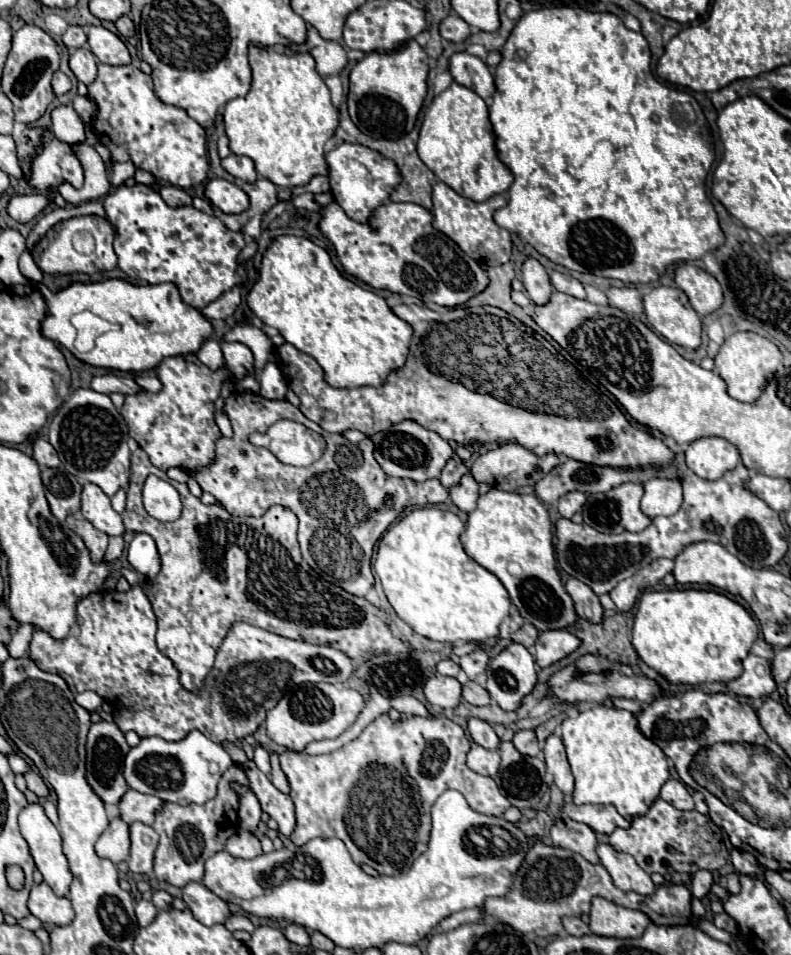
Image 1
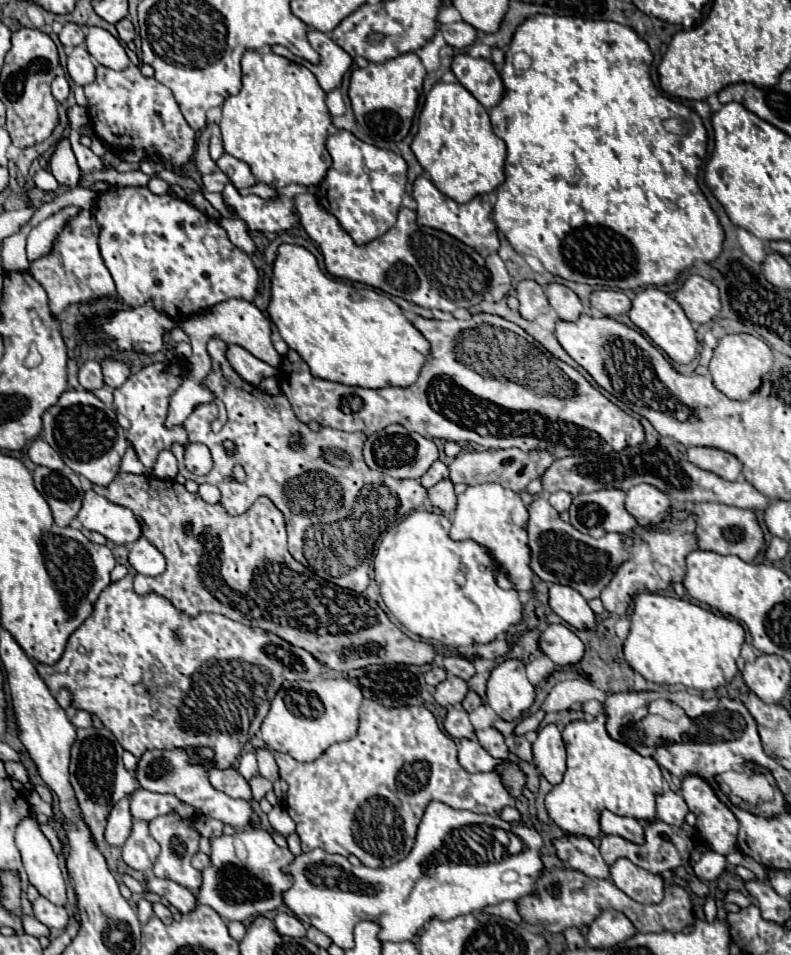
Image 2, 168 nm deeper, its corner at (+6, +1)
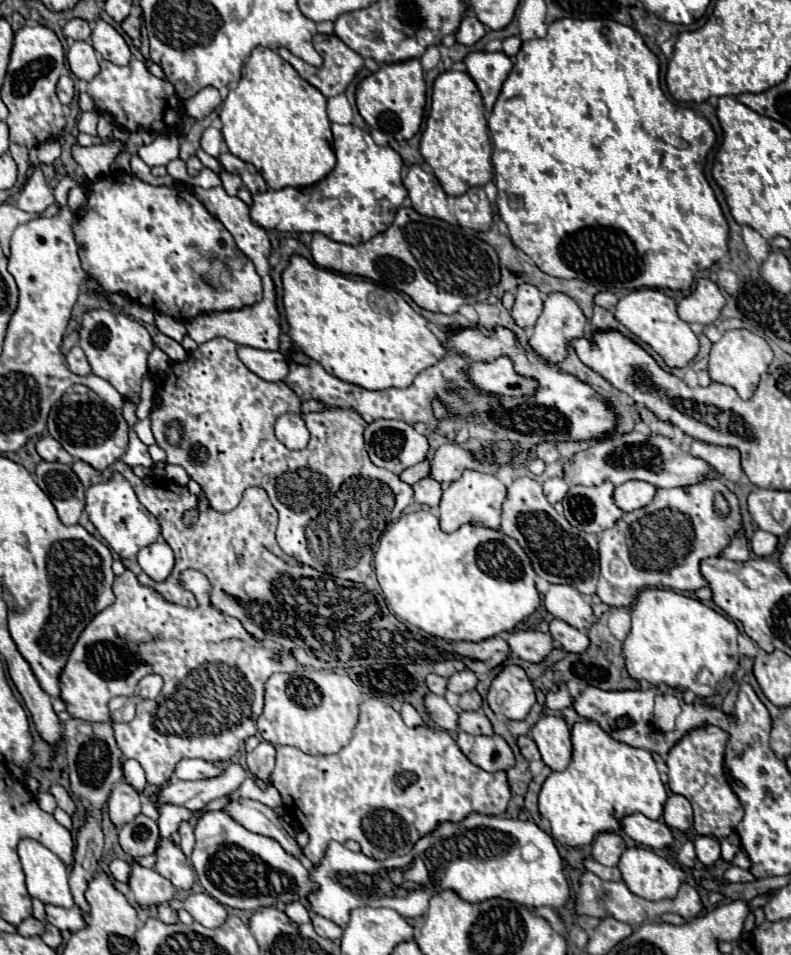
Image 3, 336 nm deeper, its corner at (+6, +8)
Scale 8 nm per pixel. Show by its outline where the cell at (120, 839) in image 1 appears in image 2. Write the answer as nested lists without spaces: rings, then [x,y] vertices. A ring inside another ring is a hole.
[[[123,798],[121,802],[117,802],[107,818],[107,828],[105,828],[105,842],[109,846],[123,846],[123,842],[127,840],[127,834],[131,832],[131,812],[129,812],[129,800]]]

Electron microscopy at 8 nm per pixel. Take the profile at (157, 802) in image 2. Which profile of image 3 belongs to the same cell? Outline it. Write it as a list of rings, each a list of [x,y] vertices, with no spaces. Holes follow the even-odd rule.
[[[231,763],[221,771],[221,775],[211,779],[201,779],[201,781],[175,779],[171,781],[171,785],[163,787],[159,795],[151,797],[151,801],[167,801],[173,805],[181,805],[189,811],[195,811],[205,807],[209,801],[235,791],[247,775],[249,773],[245,771],[245,767],[241,767],[239,763]]]

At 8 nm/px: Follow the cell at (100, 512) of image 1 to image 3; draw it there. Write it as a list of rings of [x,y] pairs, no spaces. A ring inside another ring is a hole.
[[[113,473],[111,479],[87,489],[85,511],[89,513],[91,523],[95,525],[99,535],[115,553],[119,553],[121,559],[135,557],[143,547],[157,543],[161,537],[159,521],[139,503],[133,487],[121,473]]]

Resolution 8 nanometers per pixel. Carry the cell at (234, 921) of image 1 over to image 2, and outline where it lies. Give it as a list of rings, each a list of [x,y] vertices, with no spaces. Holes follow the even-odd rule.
[[[245,830],[233,836],[211,838],[211,866],[203,870],[199,904],[211,906],[225,922],[245,922],[247,918],[283,906],[281,892],[291,886],[291,878],[281,872],[293,854],[279,848],[265,830]]]

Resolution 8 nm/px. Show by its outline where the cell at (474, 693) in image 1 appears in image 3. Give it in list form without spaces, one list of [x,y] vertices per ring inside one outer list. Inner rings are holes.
[[[469,691],[469,693],[463,693],[461,695],[461,701],[459,701],[459,707],[463,709],[463,711],[477,711],[477,709],[481,709],[481,697],[479,697],[479,693],[477,691]]]

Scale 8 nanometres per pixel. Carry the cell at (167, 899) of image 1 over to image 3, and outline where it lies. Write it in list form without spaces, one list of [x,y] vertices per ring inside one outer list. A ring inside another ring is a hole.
[[[167,903],[159,905],[159,907],[157,907],[157,911],[159,911],[159,919],[161,919],[163,923],[179,923],[177,911],[175,911],[175,909],[171,909]]]

